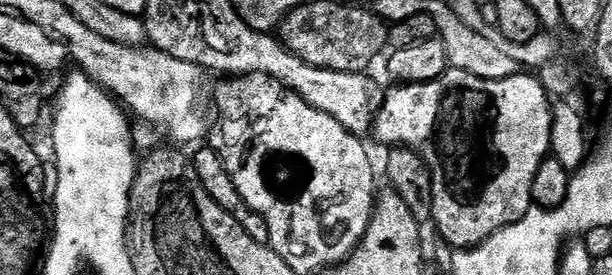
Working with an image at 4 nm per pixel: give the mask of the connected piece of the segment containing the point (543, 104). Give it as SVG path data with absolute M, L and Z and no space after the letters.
M449 68L438 79L430 83L418 83L417 85L400 85L392 87L388 94L383 94L378 108L374 113L374 120L370 130L371 136L376 136L384 144L384 147L403 147L413 149L418 156L428 164L428 170L432 176L432 221L436 229L453 245L453 250L463 251L481 245L486 239L490 239L498 231L502 231L508 225L513 225L522 220L528 209L533 208L531 188L534 187L534 179L542 163L550 157L552 152L552 119L550 116L550 96L543 87L539 76L528 71L521 71L506 79L480 79L466 71Z

